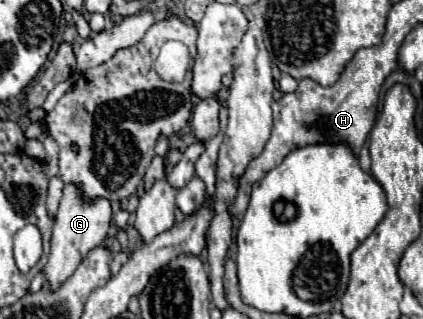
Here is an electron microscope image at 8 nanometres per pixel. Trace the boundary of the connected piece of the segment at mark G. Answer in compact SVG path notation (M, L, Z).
M65 186L63 188L63 200L59 204L59 212L55 218L55 226L53 226L53 236L51 236L51 252L49 252L49 260L43 268L43 276L45 276L45 284L51 290L57 290L75 270L77 264L81 264L81 260L87 256L87 252L91 248L97 248L103 244L107 230L111 224L111 204L109 200L95 200L91 204L81 202L79 198L79 188L77 186Z

